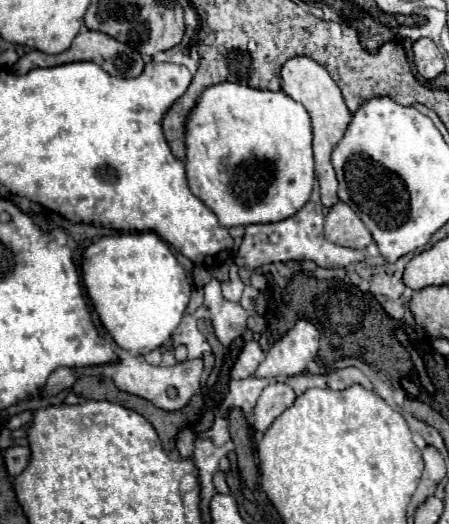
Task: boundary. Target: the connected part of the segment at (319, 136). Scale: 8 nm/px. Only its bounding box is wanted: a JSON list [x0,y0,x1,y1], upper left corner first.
[280,55,352,207]

